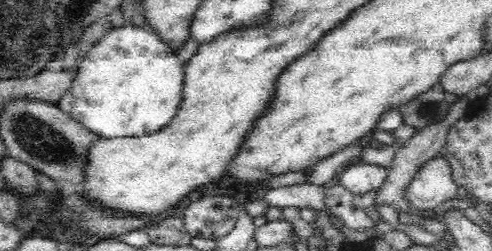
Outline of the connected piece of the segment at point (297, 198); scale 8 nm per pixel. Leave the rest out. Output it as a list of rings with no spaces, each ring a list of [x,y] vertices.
[[[305,182],[284,187],[270,188],[267,194],[261,198],[271,207],[310,207],[313,210],[325,210],[334,227],[340,229],[344,223],[334,213],[330,213],[324,207],[326,185],[318,186]]]

